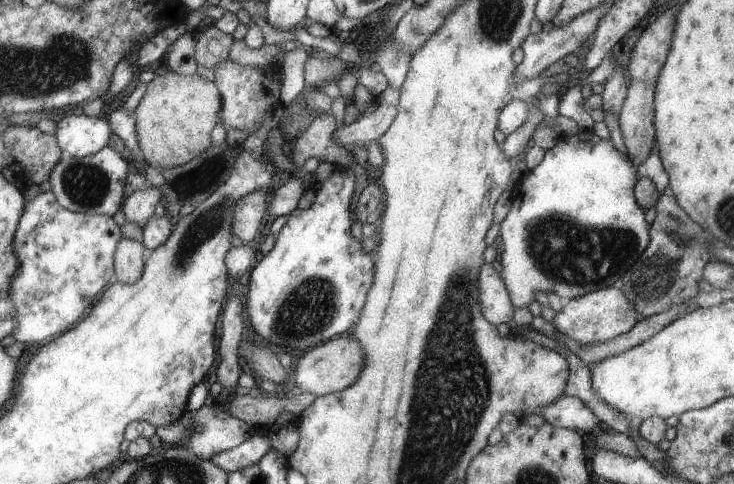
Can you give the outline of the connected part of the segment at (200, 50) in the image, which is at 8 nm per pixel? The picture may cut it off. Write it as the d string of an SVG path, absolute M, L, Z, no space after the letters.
M211 22L204 23L195 32L195 60L200 66L214 68L218 62L229 60L233 36L221 32Z

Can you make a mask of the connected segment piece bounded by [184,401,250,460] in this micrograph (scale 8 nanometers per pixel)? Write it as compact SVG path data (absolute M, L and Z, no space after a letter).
M212 401L194 411L192 416L203 430L190 437L184 447L200 459L211 460L216 454L233 450L244 442L250 432L240 418Z

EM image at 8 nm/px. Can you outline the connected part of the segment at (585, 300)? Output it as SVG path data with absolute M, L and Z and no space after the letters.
M605 287L604 290L592 290L584 296L570 299L561 311L556 312L552 324L556 331L576 340L578 344L596 344L596 342L604 343L621 334L626 334L636 326L636 322L643 318L636 312L634 304L628 300L624 291Z

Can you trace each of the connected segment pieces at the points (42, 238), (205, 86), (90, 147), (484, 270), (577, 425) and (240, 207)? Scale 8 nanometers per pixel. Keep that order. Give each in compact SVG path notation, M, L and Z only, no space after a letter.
M52 192L38 194L34 200L24 204L22 218L12 238L12 248L18 258L18 270L12 278L12 304L16 330L13 333L17 341L25 345L42 340L56 339L64 332L76 328L84 318L88 318L94 302L102 296L114 274L115 251L119 246L120 226L106 214L80 214L67 210Z
M167 69L157 72L134 111L138 146L144 161L157 170L174 169L199 157L212 144L210 132L218 124L223 100L219 88L202 76L177 74Z
M67 112L56 125L56 142L64 152L69 152L75 158L100 152L110 144L113 133L106 118L75 116L72 112Z
M491 264L480 266L478 278L479 303L483 315L494 324L513 324L511 298L502 274L496 272Z
M566 395L556 398L552 404L548 404L540 416L550 426L580 430L581 433L589 433L597 424L600 424L596 414L580 398Z
M254 190L245 198L236 202L232 216L232 230L242 243L248 244L256 238L268 218L268 198L270 193L264 190Z

